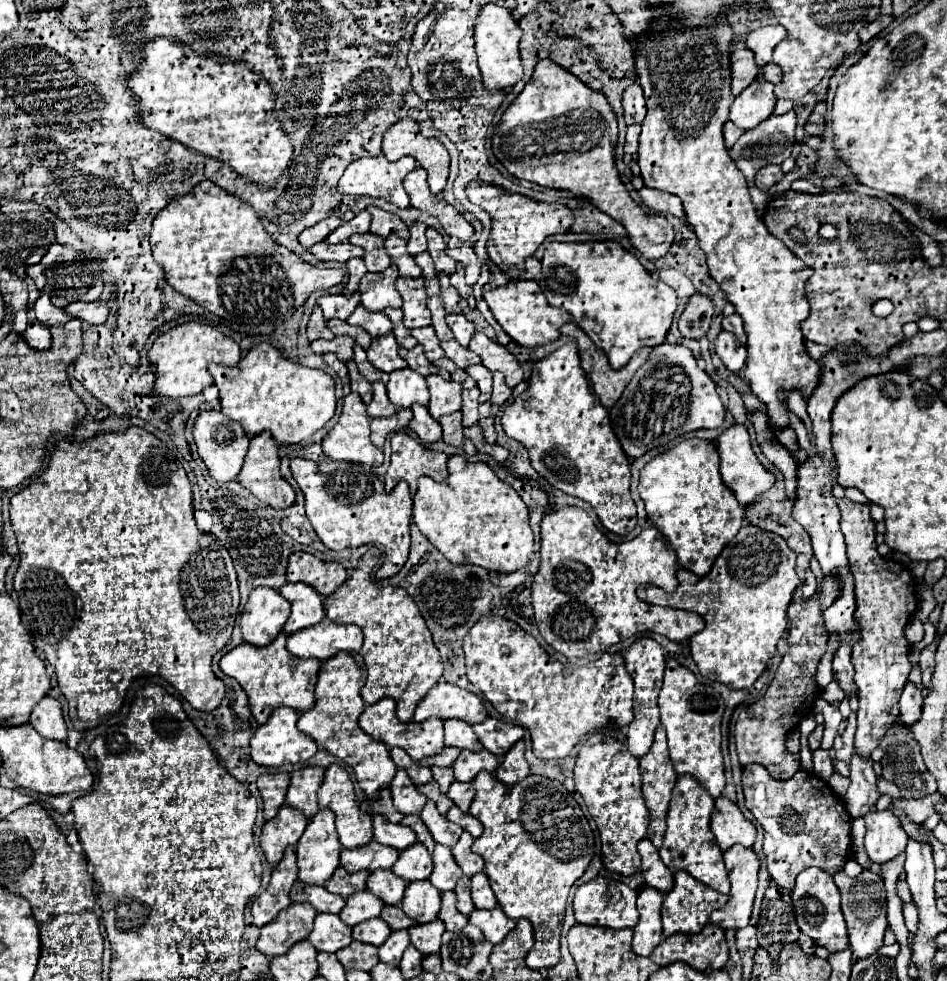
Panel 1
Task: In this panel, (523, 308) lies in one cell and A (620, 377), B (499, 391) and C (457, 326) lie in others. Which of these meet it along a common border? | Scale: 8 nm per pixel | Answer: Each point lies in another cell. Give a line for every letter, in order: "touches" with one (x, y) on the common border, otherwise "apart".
A: touches (562, 325)
B: apart
C: apart

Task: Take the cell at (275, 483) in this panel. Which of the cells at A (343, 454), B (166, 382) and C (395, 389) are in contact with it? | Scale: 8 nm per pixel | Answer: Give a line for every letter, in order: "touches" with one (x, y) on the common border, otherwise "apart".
A: apart
B: apart
C: apart

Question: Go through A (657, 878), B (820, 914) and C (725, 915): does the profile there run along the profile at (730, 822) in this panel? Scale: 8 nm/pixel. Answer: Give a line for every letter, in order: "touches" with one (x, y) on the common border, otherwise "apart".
A: apart
B: apart
C: touches (737, 844)

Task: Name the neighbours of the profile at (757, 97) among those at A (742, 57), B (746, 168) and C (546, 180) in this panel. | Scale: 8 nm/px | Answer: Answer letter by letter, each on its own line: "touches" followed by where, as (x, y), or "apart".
A: touches (746, 87)
B: touches (758, 123)
C: apart

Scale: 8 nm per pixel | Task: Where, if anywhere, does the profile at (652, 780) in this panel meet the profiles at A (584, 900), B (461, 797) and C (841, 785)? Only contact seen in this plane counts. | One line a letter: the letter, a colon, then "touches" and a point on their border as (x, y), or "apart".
A: apart
B: apart
C: apart

